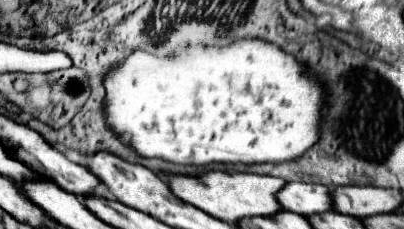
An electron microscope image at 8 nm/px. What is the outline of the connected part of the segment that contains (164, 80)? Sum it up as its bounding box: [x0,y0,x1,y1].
[104,40,322,166]

